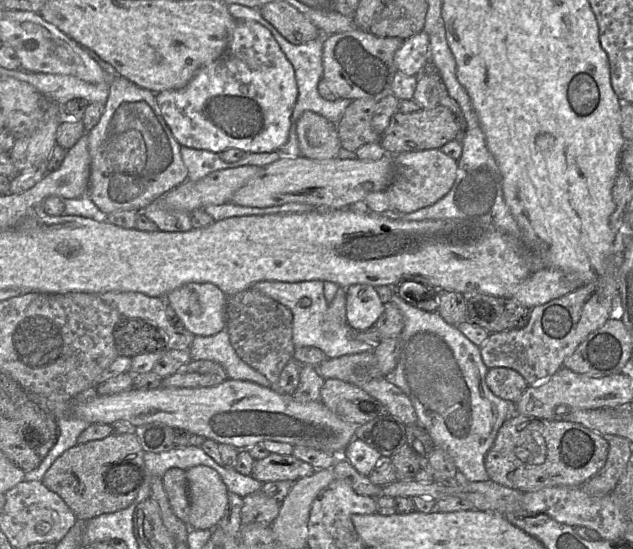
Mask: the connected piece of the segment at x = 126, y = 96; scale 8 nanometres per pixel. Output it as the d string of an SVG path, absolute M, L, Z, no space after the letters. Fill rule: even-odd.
M116 75L111 77L105 111L88 133L91 157L89 196L106 217L114 211L142 211L152 201L188 179L181 145L174 138L156 102L156 94Z

